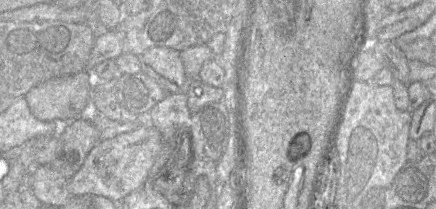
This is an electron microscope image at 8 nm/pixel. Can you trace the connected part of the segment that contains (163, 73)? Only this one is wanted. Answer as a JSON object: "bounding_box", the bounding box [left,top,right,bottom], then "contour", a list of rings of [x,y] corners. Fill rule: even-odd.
{"bounding_box":[139,46,190,94],"contour":[[[156,46],[139,56],[142,71],[157,81],[167,94],[186,92],[190,81],[180,52],[170,47]]]}

